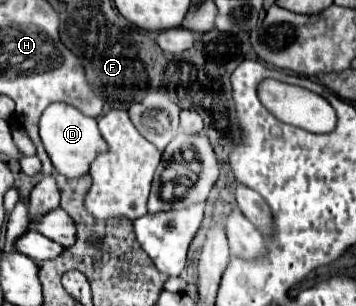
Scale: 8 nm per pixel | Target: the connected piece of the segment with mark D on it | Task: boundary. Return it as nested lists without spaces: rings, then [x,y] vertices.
[[[50,104],[42,116],[40,116],[40,138],[42,144],[52,160],[52,166],[58,174],[66,178],[78,178],[88,172],[90,162],[106,150],[106,142],[100,136],[100,130],[96,126],[96,118],[90,118],[78,108],[68,106],[68,104]]]

